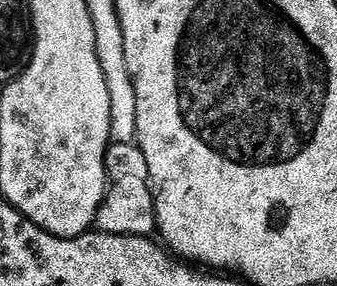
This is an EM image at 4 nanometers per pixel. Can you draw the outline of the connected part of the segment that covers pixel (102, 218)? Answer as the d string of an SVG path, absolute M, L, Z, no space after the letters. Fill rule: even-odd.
M115 142L106 152L106 174L108 186L106 200L98 211L96 227L104 235L144 235L153 236L158 218L154 212L154 188L150 181L150 173L142 159L142 148L130 143ZM136 159L138 163L130 163Z

